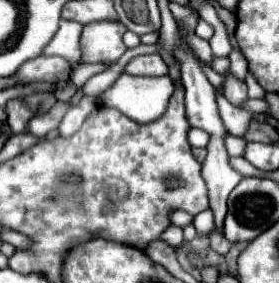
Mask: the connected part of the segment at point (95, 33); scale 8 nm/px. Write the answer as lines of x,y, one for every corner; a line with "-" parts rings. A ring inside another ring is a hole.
91,22
83,28
81,34
81,62
101,64
101,62
115,62
127,46
123,44
125,26
119,22

